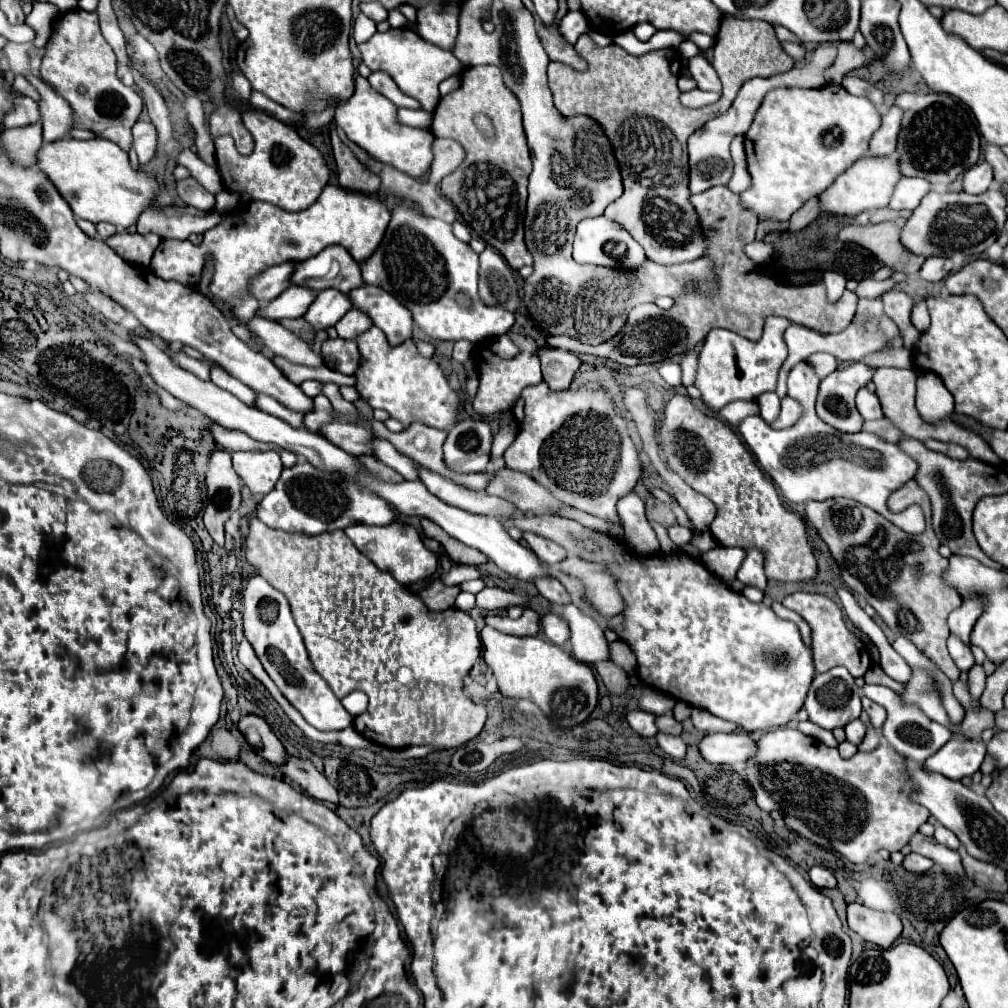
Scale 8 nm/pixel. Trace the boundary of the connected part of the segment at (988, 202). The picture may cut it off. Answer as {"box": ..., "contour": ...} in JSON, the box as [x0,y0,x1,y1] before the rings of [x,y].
{"box":[901,187,1005,257],"contour":[[[993,187],[981,195],[969,193],[927,193],[919,207],[907,219],[901,231],[901,243],[913,255],[927,257],[953,257],[953,255],[969,255],[973,247],[973,255],[981,255],[1003,229],[1005,217],[1005,195]]]}

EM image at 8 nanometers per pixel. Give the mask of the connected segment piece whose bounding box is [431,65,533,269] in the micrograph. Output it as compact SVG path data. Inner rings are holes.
M483 65L483 67L467 67L463 77L461 77L461 87L455 89L453 93L441 97L435 113L433 113L433 123L431 131L435 137L449 137L455 139L463 145L467 151L465 161L441 181L441 195L445 195L457 209L459 221L465 223L471 233L481 239L485 245L497 249L505 261L509 263L511 269L521 269L523 265L531 265L533 259L525 247L523 241L523 217L525 217L525 201L527 201L527 179L531 173L531 155L529 147L523 135L523 125L521 125L521 111L515 95L509 93L509 89L501 81L501 73L497 67ZM475 113L485 113L493 125L495 125L495 139L489 141L481 137L481 133L473 125L473 115Z

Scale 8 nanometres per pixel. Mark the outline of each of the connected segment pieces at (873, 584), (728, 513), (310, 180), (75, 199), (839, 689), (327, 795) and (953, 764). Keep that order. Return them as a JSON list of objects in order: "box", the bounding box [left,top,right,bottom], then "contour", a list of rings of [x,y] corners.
[{"box":[807,479,961,679],"contour":[[[914,479],[908,481],[900,490],[893,492],[887,502],[889,509],[893,512],[900,512],[907,507],[918,504],[923,508],[925,514],[926,529],[919,535],[903,533],[899,527],[891,525],[885,517],[875,513],[873,509],[853,501],[853,499],[827,499],[827,501],[809,501],[807,503],[807,519],[811,525],[819,531],[821,539],[829,545],[829,551],[837,563],[841,563],[841,577],[845,585],[867,599],[867,603],[881,615],[881,619],[893,629],[893,633],[899,633],[907,637],[911,643],[915,643],[931,661],[939,665],[939,669],[951,679],[959,679],[959,669],[951,661],[945,639],[949,635],[947,627],[947,615],[961,605],[961,597],[953,587],[947,587],[943,583],[943,573],[947,569],[947,559],[939,555],[939,541],[935,537],[932,528],[932,507],[926,493],[915,483]]]},{"box":[657,395,817,583],"contour":[[[675,395],[665,405],[657,427],[657,443],[671,467],[693,491],[711,499],[717,507],[711,533],[723,547],[757,547],[765,553],[767,579],[799,583],[817,575],[809,535],[803,519],[781,505],[775,485],[763,475],[739,435],[719,417],[702,413],[689,397]]]},{"box":[215,105,329,211],"contour":[[[243,105],[242,122],[255,139],[255,149],[251,155],[243,157],[237,153],[235,145],[231,145],[229,137],[215,137],[215,157],[219,173],[223,175],[223,185],[227,191],[237,193],[239,199],[245,195],[251,201],[267,201],[271,205],[279,205],[283,211],[303,211],[315,203],[317,195],[329,181],[329,169],[325,165],[323,155],[303,141],[289,125],[277,121],[265,111]]]},{"box":[35,137,159,231],"contour":[[[103,137],[91,141],[59,139],[43,143],[35,165],[51,179],[51,183],[55,183],[55,189],[69,203],[75,217],[91,223],[107,221],[119,231],[133,225],[159,193],[155,175],[131,169],[127,153],[117,143]]]},{"box":[805,667,861,731],"contour":[[[833,667],[827,673],[815,675],[809,695],[805,699],[805,709],[809,713],[809,721],[815,725],[833,731],[835,727],[845,727],[851,719],[861,715],[861,689],[855,685],[855,679],[849,675],[845,667]]]},{"box":[281,757,339,803],"contour":[[[289,757],[289,761],[281,767],[281,771],[299,783],[311,797],[319,801],[329,801],[329,803],[339,803],[339,795],[335,787],[315,769],[315,765],[307,759],[299,757]]]},{"box":[921,739,985,781],"contour":[[[951,739],[921,767],[927,767],[927,771],[935,771],[947,775],[947,779],[957,781],[961,777],[971,777],[975,771],[979,771],[983,759],[985,759],[983,741]]]}]

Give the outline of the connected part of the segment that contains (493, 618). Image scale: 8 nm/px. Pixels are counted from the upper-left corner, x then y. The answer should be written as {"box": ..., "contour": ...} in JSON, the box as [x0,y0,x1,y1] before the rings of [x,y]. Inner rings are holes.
{"box":[485,609,539,637],"contour":[[[525,609],[519,619],[509,619],[507,615],[489,615],[485,621],[493,629],[507,633],[507,635],[523,637],[523,635],[537,635],[539,633],[539,615],[531,609]]]}

